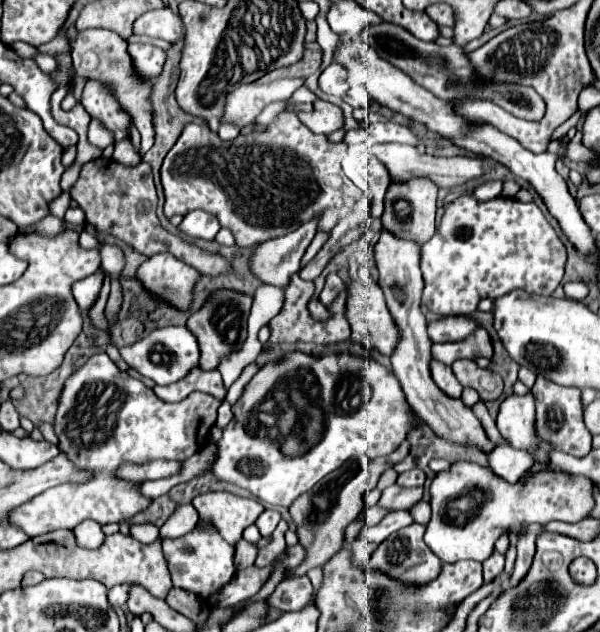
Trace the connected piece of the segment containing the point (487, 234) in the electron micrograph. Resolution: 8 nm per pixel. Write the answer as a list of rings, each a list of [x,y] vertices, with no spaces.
[[[461,195],[443,207],[435,235],[421,247],[421,271],[425,281],[423,305],[439,315],[469,315],[477,309],[481,299],[497,299],[513,289],[525,289],[535,295],[551,295],[563,279],[565,261],[567,251],[561,237],[533,201],[521,203],[509,197],[477,201],[471,195]]]

